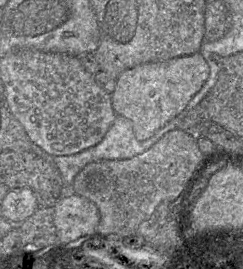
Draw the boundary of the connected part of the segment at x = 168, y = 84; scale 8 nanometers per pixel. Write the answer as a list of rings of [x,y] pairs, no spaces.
[[[200,52],[140,64],[124,70],[118,76],[115,90],[111,94],[112,107],[116,115],[131,121],[137,140],[147,140],[185,109],[209,73],[209,65]]]

